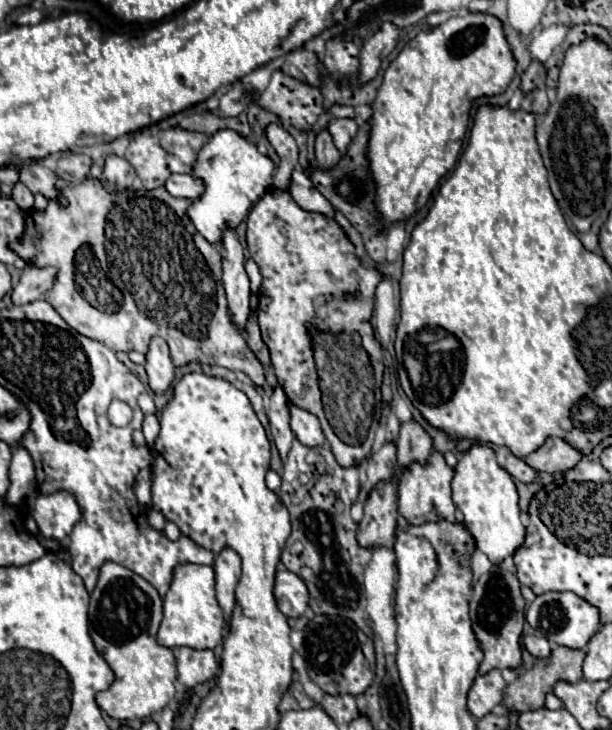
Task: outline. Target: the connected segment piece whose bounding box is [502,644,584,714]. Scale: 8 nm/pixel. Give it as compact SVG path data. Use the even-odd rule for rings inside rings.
M554 646L552 648L552 656L550 658L542 658L542 660L536 660L534 666L526 672L522 672L512 684L506 686L504 690L504 708L506 712L530 712L530 710L538 710L544 706L544 698L546 694L552 690L552 686L560 680L566 680L570 684L582 680L582 672L580 672L580 664L584 660L584 650L572 650L572 648L566 648L566 646Z

